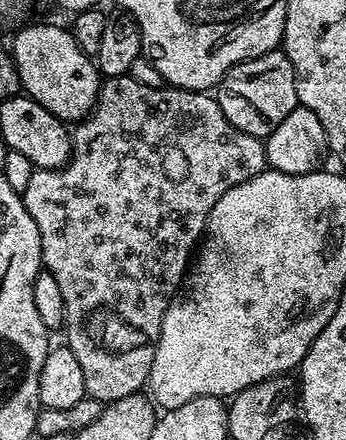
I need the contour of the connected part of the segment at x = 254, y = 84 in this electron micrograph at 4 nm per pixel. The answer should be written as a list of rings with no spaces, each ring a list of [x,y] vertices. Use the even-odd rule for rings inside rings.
[[[282,48],[271,49],[234,65],[217,86],[217,100],[225,119],[249,135],[266,139],[294,108],[300,106],[293,63]]]

